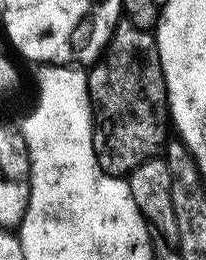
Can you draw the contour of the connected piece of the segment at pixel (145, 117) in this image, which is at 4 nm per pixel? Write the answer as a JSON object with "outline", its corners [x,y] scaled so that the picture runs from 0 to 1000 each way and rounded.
{"outline":[[[607,69],[578,77],[515,196],[456,235],[417,312],[456,423],[451,562],[476,631],[529,673],[626,681],[684,631],[752,612],[816,535],[762,431],[796,327],[748,123],[665,112]]]}

